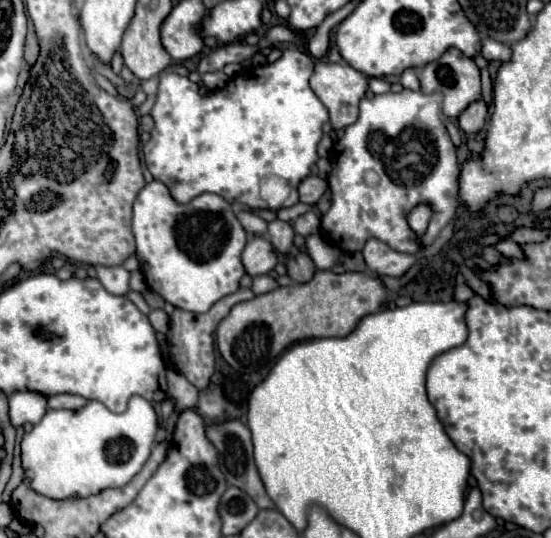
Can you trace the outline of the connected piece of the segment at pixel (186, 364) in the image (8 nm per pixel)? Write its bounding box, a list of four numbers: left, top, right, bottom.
[169,287,253,389]

